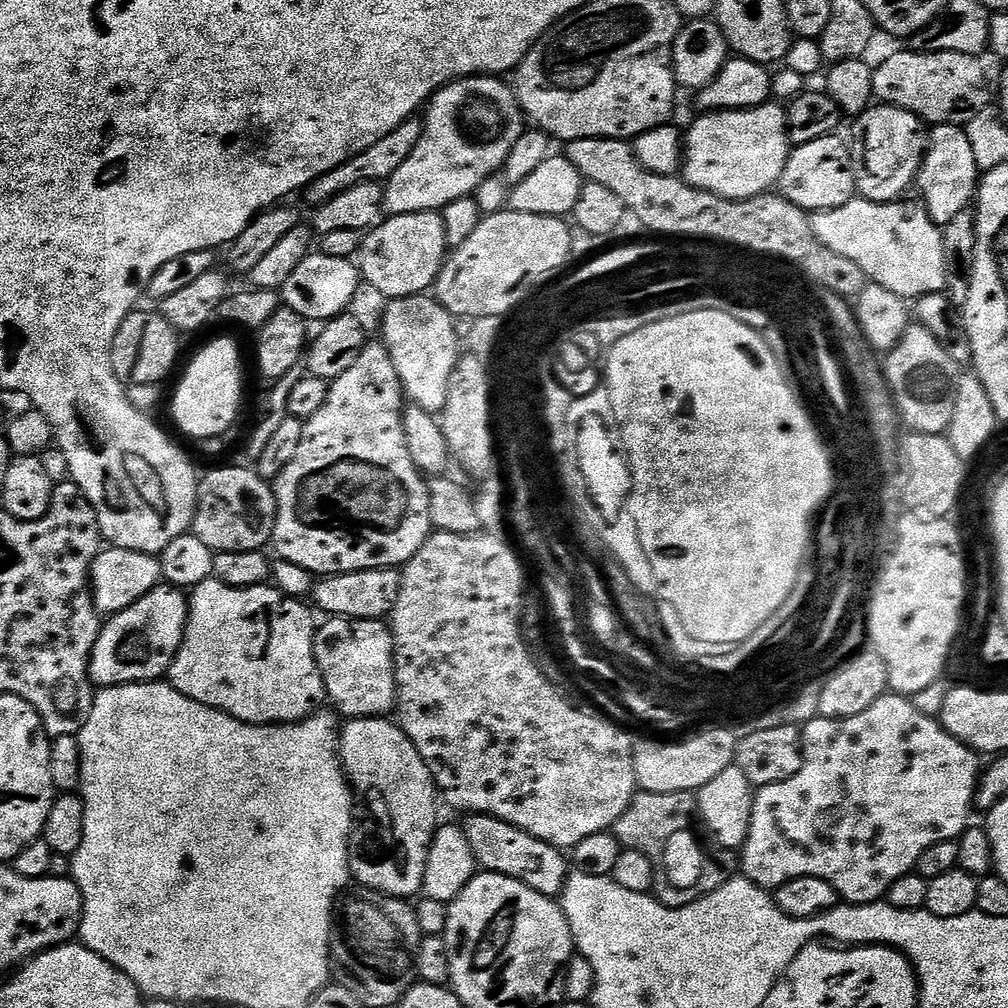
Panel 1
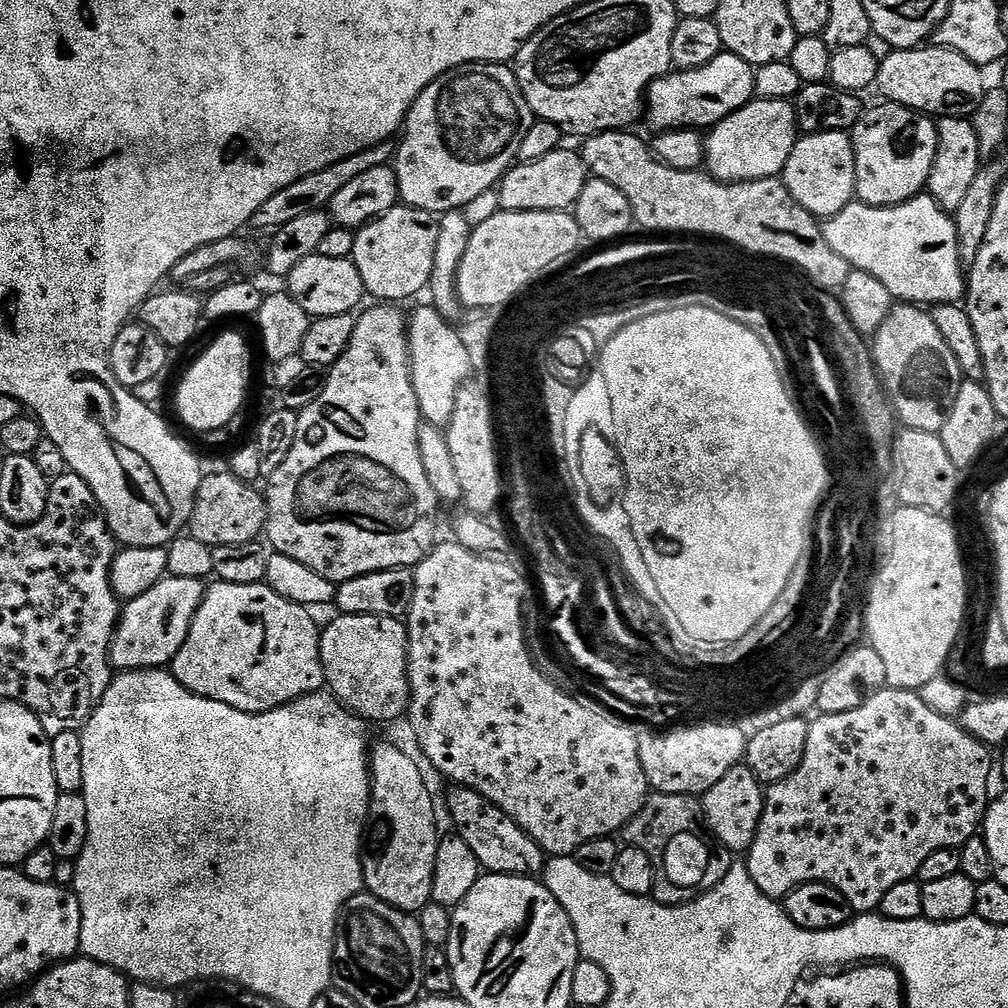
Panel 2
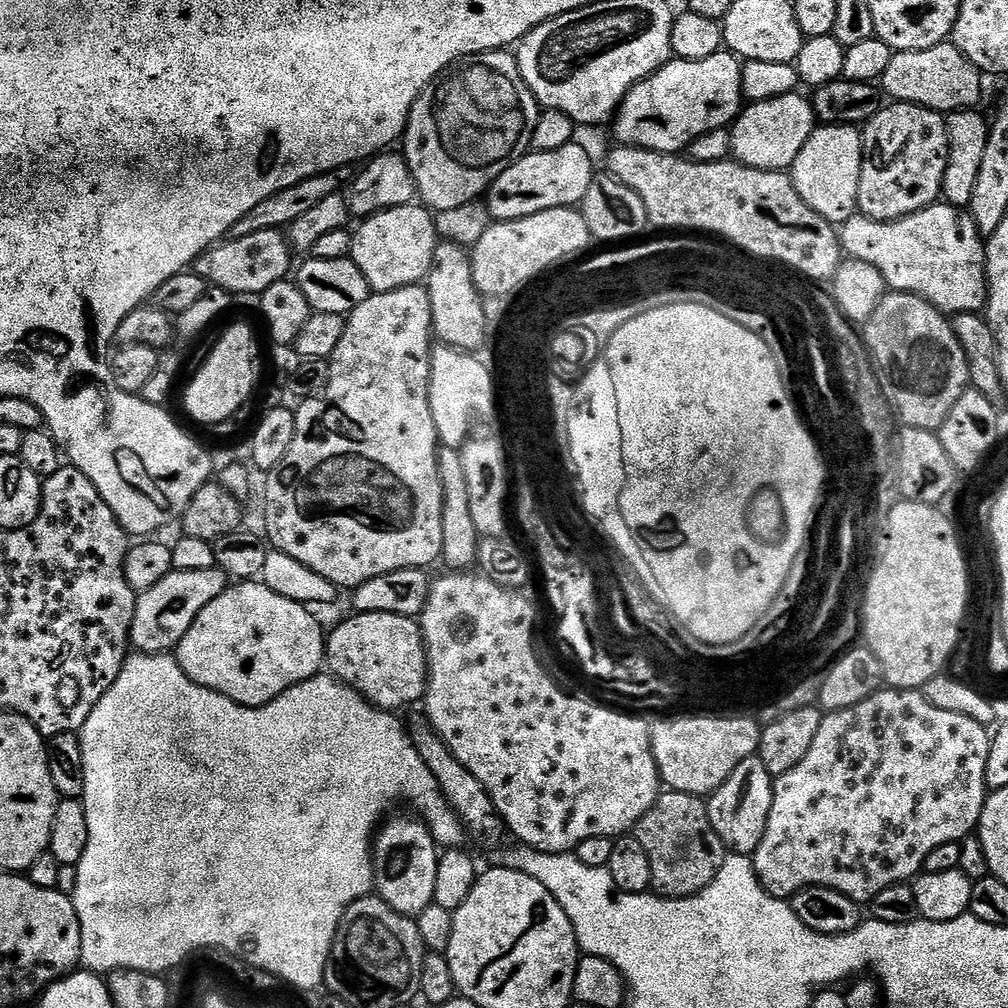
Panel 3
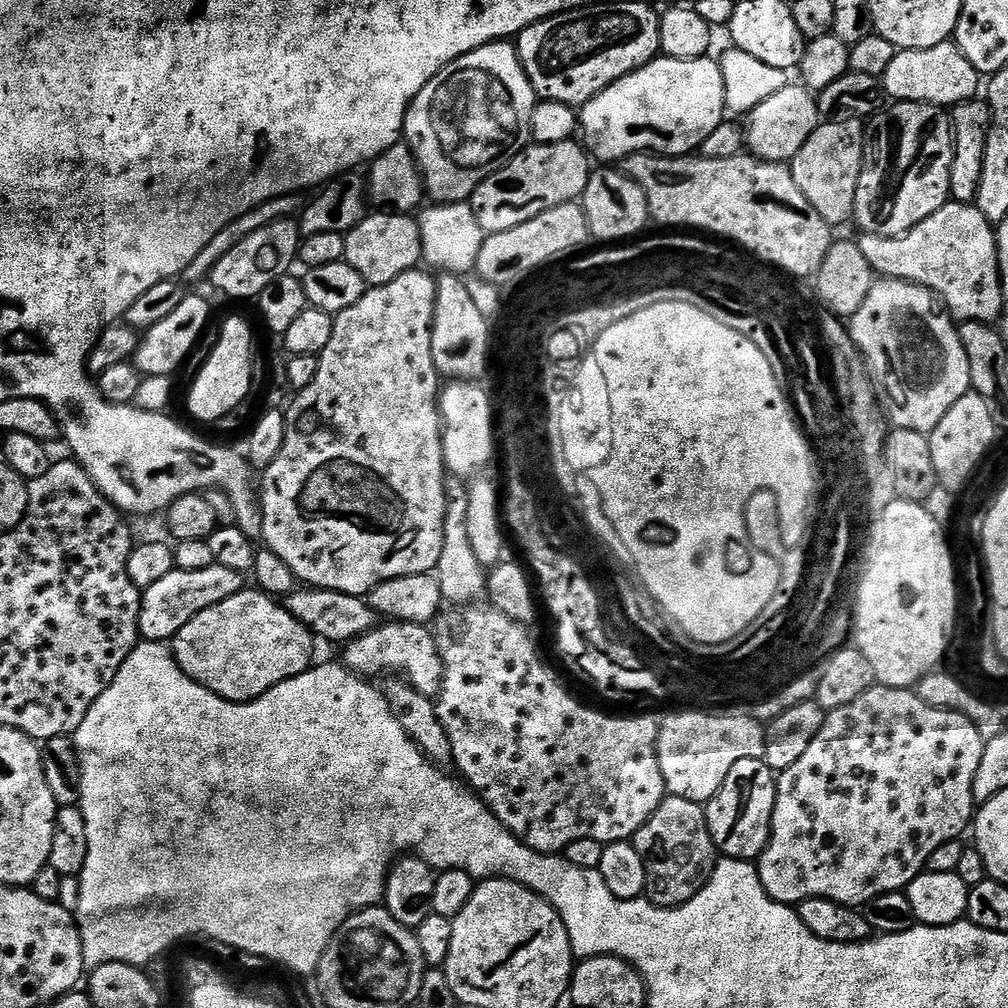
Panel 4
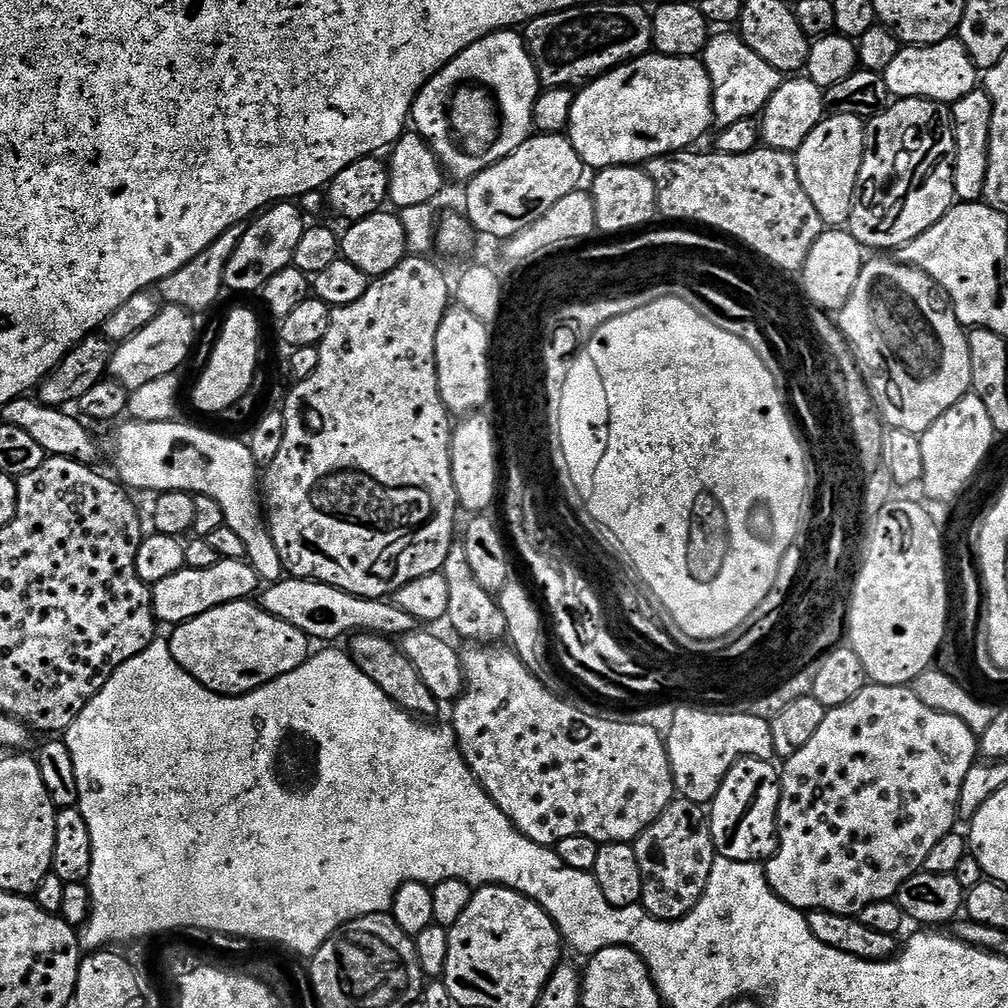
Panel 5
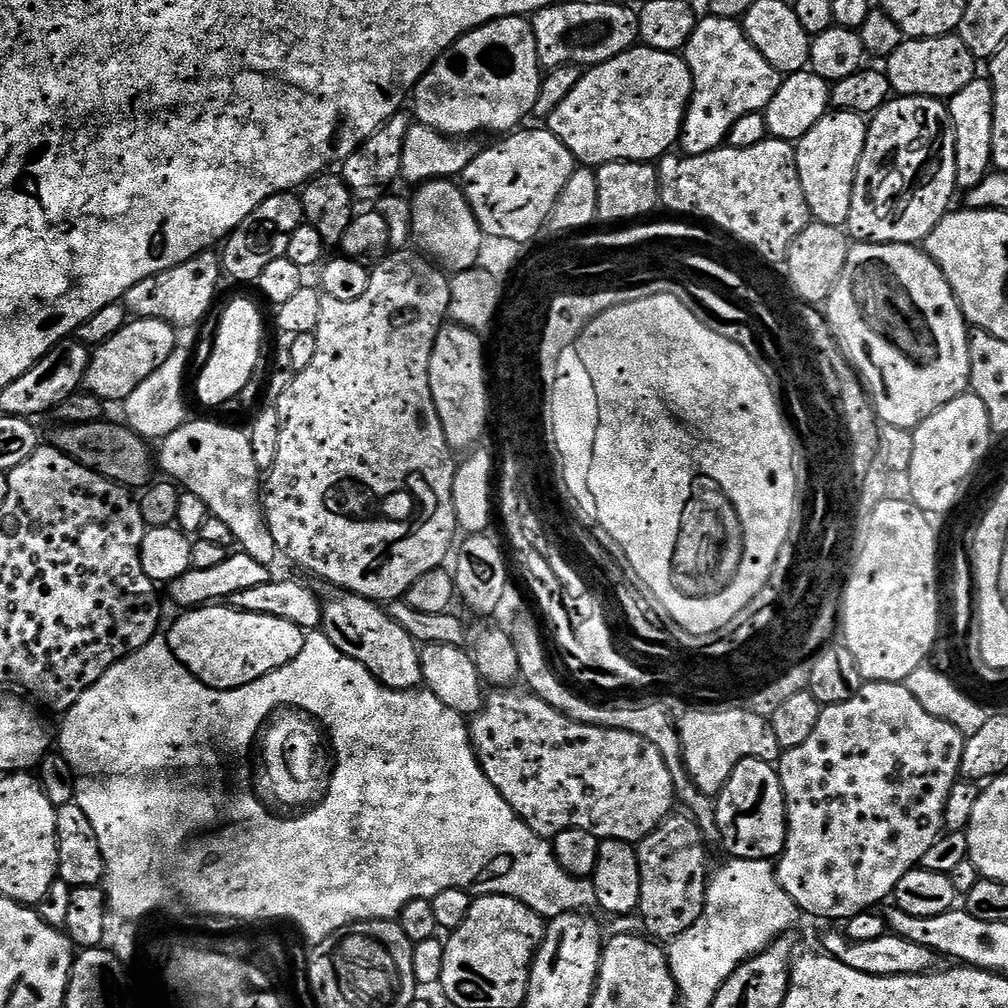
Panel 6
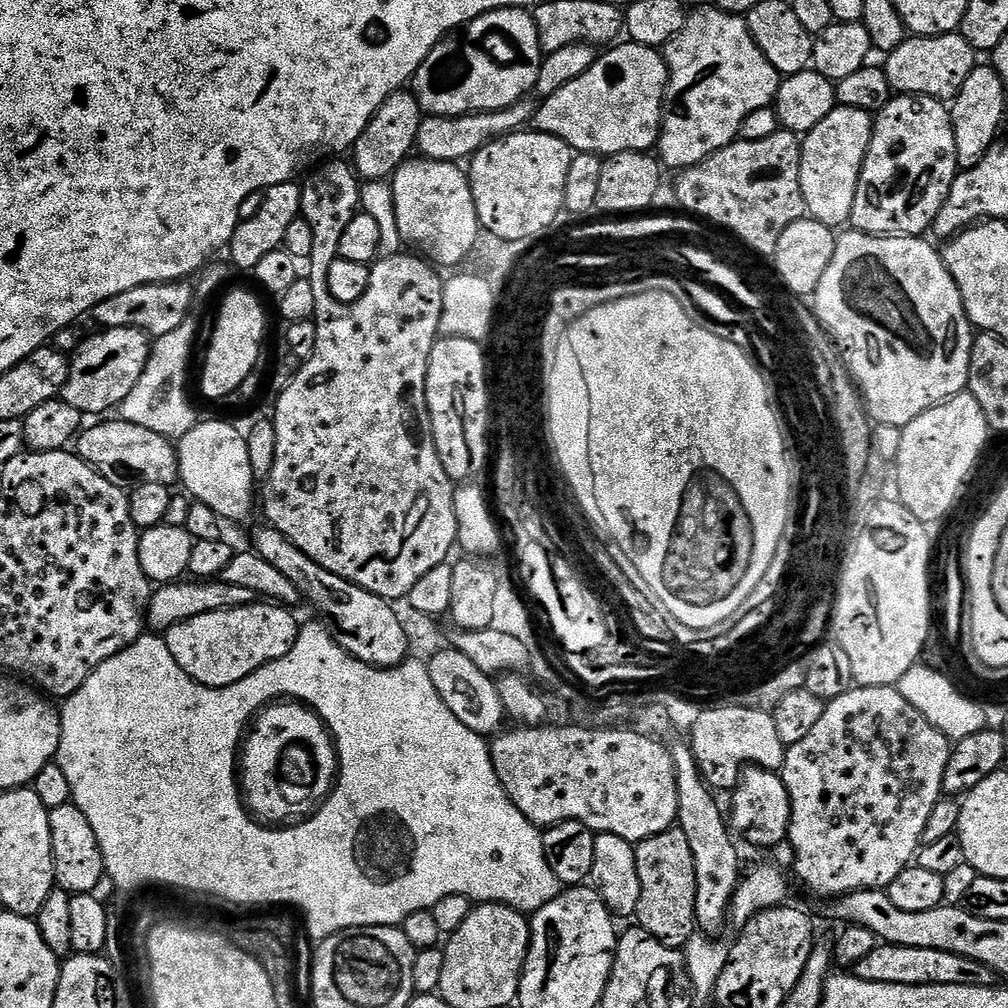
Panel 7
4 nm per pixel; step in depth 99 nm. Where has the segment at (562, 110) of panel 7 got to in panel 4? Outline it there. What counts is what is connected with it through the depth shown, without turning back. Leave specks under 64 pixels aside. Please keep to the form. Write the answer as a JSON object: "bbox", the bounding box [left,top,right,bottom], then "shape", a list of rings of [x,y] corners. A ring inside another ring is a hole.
{"bbox":[578,55,726,162],"shape":[[[659,55],[646,66],[618,78],[602,90],[578,112],[578,132],[585,149],[600,162],[622,162],[635,152],[661,156],[687,156],[698,150],[717,126],[726,120],[726,82],[722,82],[719,59],[711,55],[702,58],[670,58]]]}

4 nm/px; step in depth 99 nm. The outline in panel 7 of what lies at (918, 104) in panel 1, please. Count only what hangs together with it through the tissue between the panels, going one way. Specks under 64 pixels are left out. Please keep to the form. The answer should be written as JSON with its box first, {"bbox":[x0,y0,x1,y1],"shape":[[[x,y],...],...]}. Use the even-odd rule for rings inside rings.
{"bbox":[883,34,978,101],"shape":[[[949,34],[947,36],[912,36],[906,38],[898,45],[894,51],[887,53],[888,64],[883,65],[884,73],[888,76],[888,81],[893,93],[907,94],[909,96],[932,96],[935,100],[951,101],[962,90],[962,82],[970,78],[972,69],[977,67],[978,53],[975,48],[971,48],[964,37],[959,34]]]}

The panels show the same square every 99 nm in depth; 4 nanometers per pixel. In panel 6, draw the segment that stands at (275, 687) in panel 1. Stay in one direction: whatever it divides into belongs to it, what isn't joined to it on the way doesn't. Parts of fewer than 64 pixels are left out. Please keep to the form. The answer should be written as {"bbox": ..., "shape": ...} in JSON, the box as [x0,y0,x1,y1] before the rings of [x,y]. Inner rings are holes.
{"bbox":[166,606,306,690],"shape":[[[205,606],[180,614],[173,622],[172,629],[167,629],[166,635],[174,658],[178,658],[178,662],[182,662],[182,666],[186,666],[186,670],[190,670],[194,678],[198,678],[198,682],[218,690],[234,690],[238,686],[258,682],[258,678],[286,666],[286,662],[294,662],[294,658],[298,658],[298,653],[302,650],[306,632],[305,629],[294,626],[294,622],[286,622],[286,618],[274,618],[270,614],[250,614],[231,606]]]}

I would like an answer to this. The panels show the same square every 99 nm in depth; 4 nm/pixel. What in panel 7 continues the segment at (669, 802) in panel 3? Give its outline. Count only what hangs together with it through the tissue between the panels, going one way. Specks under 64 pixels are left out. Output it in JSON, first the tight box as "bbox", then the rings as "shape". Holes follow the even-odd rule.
{"bbox":[635,826,698,949],"shape":[[[679,826],[654,834],[635,845],[638,862],[638,882],[642,882],[642,895],[638,897],[635,923],[646,934],[658,938],[662,946],[687,949],[692,937],[697,935],[696,899],[698,878],[694,870],[694,850]]]}

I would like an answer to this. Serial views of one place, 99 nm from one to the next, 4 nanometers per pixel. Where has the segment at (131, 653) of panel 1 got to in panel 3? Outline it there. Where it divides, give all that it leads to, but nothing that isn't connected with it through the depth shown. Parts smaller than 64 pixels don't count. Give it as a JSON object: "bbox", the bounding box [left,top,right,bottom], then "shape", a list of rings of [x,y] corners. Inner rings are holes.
{"bbox":[130,568,229,654],"shape":[[[221,568],[169,572],[158,586],[150,586],[150,590],[137,595],[130,633],[131,647],[140,654],[171,653],[182,642],[186,630],[190,630],[194,618],[198,618],[198,614],[202,614],[202,610],[206,610],[206,606],[229,587],[229,578]]]}

